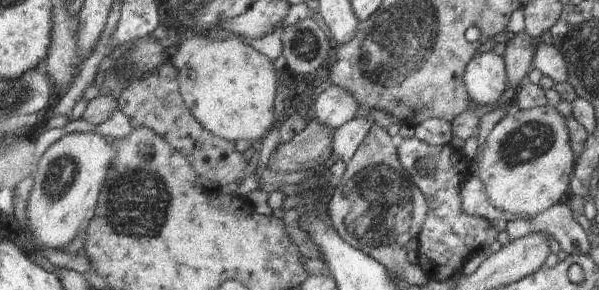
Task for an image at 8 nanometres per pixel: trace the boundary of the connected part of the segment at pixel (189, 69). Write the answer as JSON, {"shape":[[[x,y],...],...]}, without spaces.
{"shape":[[[205,33],[187,34],[172,47],[170,61],[177,69],[177,82],[182,99],[192,115],[210,133],[232,143],[246,139],[252,141],[253,146],[259,146],[268,131],[276,125],[278,119],[274,116],[274,98],[277,89],[277,64],[244,43],[238,35],[223,41],[210,41]]]}

